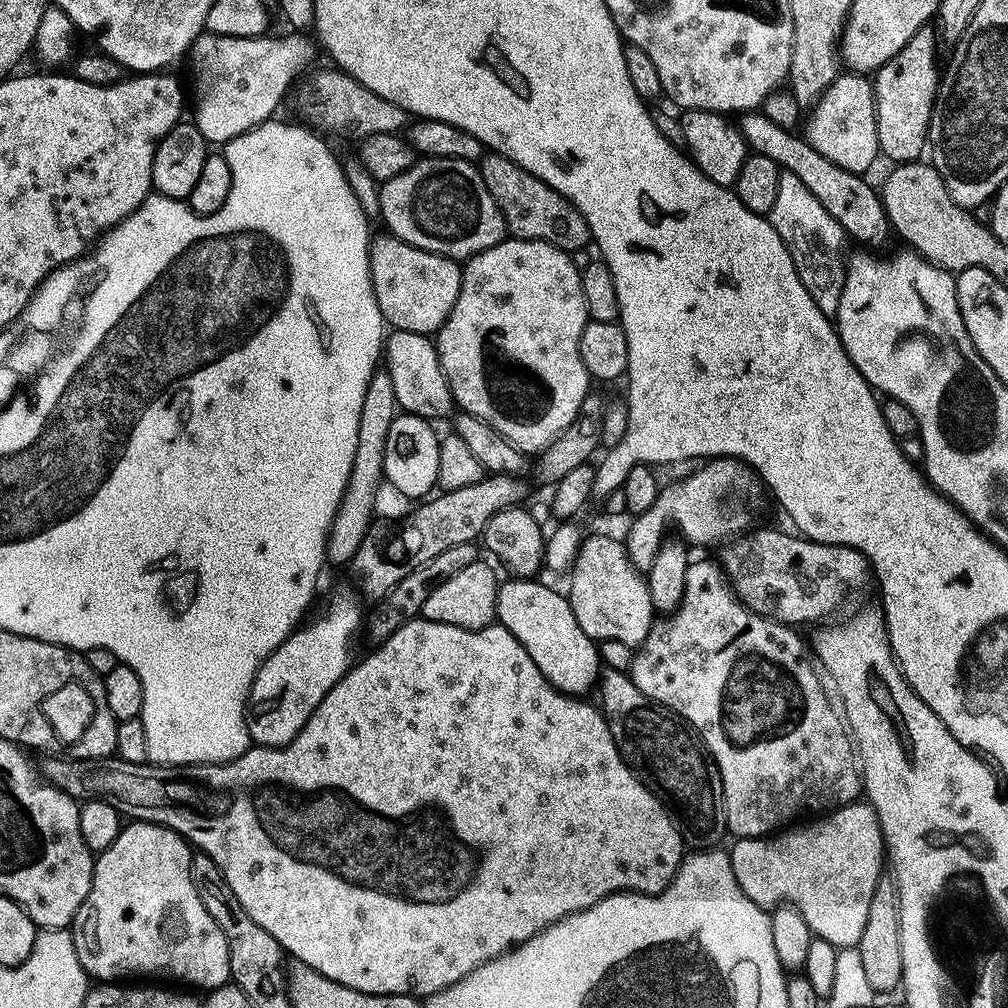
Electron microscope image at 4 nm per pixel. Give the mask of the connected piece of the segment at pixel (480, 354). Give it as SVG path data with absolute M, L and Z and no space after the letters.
M506 238L500 244L490 246L482 250L476 256L469 256L463 265L462 286L458 294L458 302L454 302L454 310L446 318L446 322L435 333L434 341L437 356L440 359L441 370L445 374L445 380L452 391L452 399L465 413L484 420L493 427L498 434L505 437L515 448L519 448L524 454L539 454L545 448L550 447L570 425L576 423L576 417L580 415L580 408L584 405L584 397L590 391L590 377L586 366L582 362L580 343L582 342L582 330L588 325L588 311L582 294L582 282L580 281L581 269L571 255L541 240L517 240Z

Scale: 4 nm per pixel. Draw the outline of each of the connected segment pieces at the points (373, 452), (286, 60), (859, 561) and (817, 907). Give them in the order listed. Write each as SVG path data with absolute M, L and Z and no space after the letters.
M387 370L372 373L366 386L366 398L362 398L362 414L358 417L358 446L352 473L348 479L348 489L336 512L332 530L328 534L326 556L336 564L347 565L360 549L362 538L374 523L372 511L376 508L376 487L384 480L384 455L386 454L386 434L390 434L390 422L398 414L394 385Z
M207 30L192 43L192 80L196 83L194 123L209 145L227 145L229 140L273 119L292 79L316 56L308 34L292 34L281 40L263 36L215 36Z
M758 528L729 543L723 549L722 559L723 571L730 575L736 595L751 612L777 620L779 624L816 626L834 615L851 592L862 591L868 580L870 584L868 559L857 548L820 544L791 531Z
M857 802L808 823L812 822L805 828L792 826L769 836L737 839L736 845L730 848L734 878L746 898L753 900L760 908L771 910L781 904L791 904L802 914L802 918L806 918L806 926L810 926L815 939L830 942L838 950L855 948L862 938L862 926L866 926L866 914L870 914L870 898L874 898L876 883L882 875L880 867L886 864L880 820L871 804Z

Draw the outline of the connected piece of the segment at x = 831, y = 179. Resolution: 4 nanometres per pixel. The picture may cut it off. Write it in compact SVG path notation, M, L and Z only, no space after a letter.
M763 111L746 112L739 117L738 127L740 133L744 136L744 141L748 143L749 149L758 155L765 155L775 162L783 171L790 174L796 174L802 183L806 185L806 190L810 190L810 194L814 194L814 198L818 198L818 202L822 202L822 206L826 206L826 214L830 214L830 218L834 218L834 222L838 222L838 226L844 228L845 233L852 239L856 238L860 242L876 242L884 237L889 236L890 227L882 204L881 195L876 188L872 188L859 173L848 171L842 166L838 166L834 162L830 162L830 158L822 158L822 154L818 154L818 150L814 150L808 144L807 139L803 135L796 132L787 132L782 130L780 126L774 126L774 122L770 122L770 118L764 116Z

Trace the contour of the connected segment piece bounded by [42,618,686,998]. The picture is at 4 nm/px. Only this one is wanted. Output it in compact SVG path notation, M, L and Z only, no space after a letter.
M417 618L406 622L406 626L398 629L389 640L383 641L377 648L380 649L370 653L361 664L359 661L348 669L348 673L324 695L322 702L312 711L312 717L304 723L304 729L283 748L252 746L235 760L229 760L222 764L194 764L181 768L128 764L121 759L115 761L115 768L114 765L108 764L112 762L107 759L95 762L73 762L67 758L52 758L49 759L49 764L42 768L43 775L57 788L61 788L66 795L77 801L101 800L117 808L121 817L146 824L161 824L164 828L174 830L179 836L184 837L193 849L208 855L215 862L218 870L226 878L230 890L234 890L234 898L238 898L238 902L242 902L242 910L246 910L246 914L250 914L250 918L254 918L254 922L258 922L258 926L262 926L262 930L266 930L266 934L273 936L293 961L318 970L318 974L322 974L342 986L350 986L359 992L369 992L379 996L402 994L417 998L430 997L444 988L449 988L454 982L466 978L475 968L482 966L488 960L496 960L505 952L511 952L513 948L525 944L531 936L537 936L543 928L550 927L554 922L558 922L570 914L594 906L602 898L613 896L616 892L641 892L643 896L659 896L660 893L668 889L669 884L676 877L676 871L680 869L680 861L686 855L686 849L684 849L686 841L673 813L666 807L665 801L663 799L660 801L656 797L659 795L653 789L648 788L644 781L624 763L624 759L620 757L618 746L610 734L610 726L603 711L595 703L587 704L584 698L577 698L575 695L565 694L553 688L552 683L542 674L542 670L538 670L534 658L530 658L530 654L526 654L526 650L518 642L518 638L514 638L514 634L510 634L510 630L501 628L499 623L493 622L487 628L475 632L442 622L434 622L427 618Z

